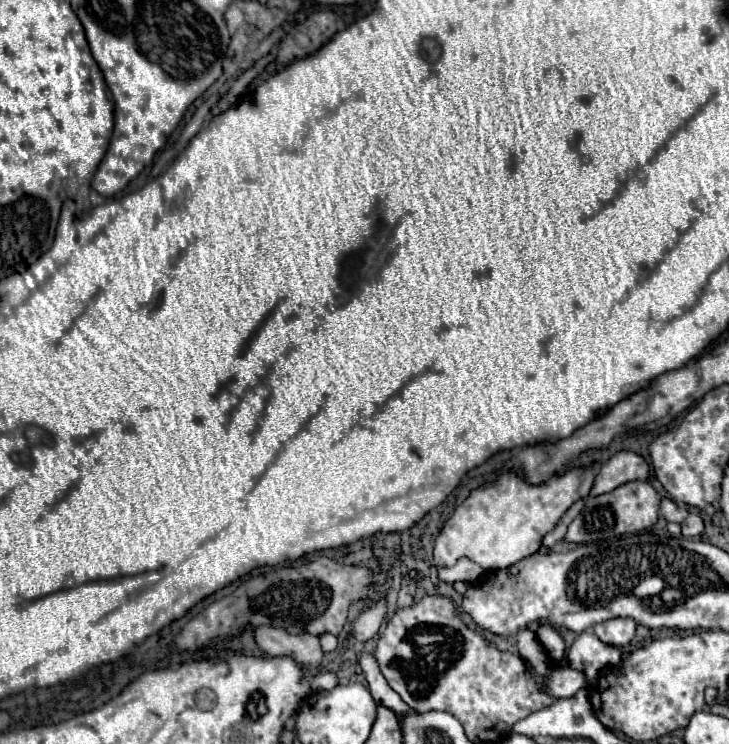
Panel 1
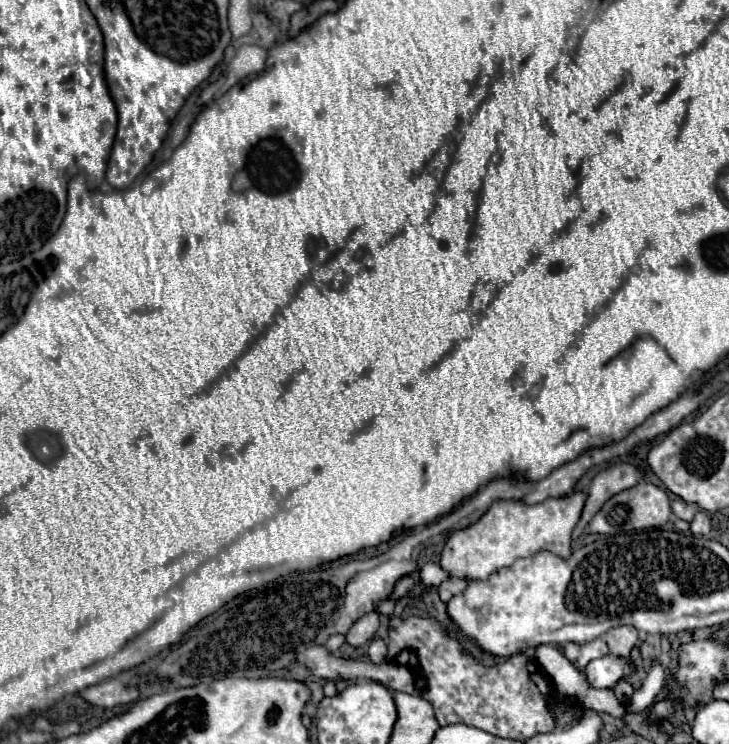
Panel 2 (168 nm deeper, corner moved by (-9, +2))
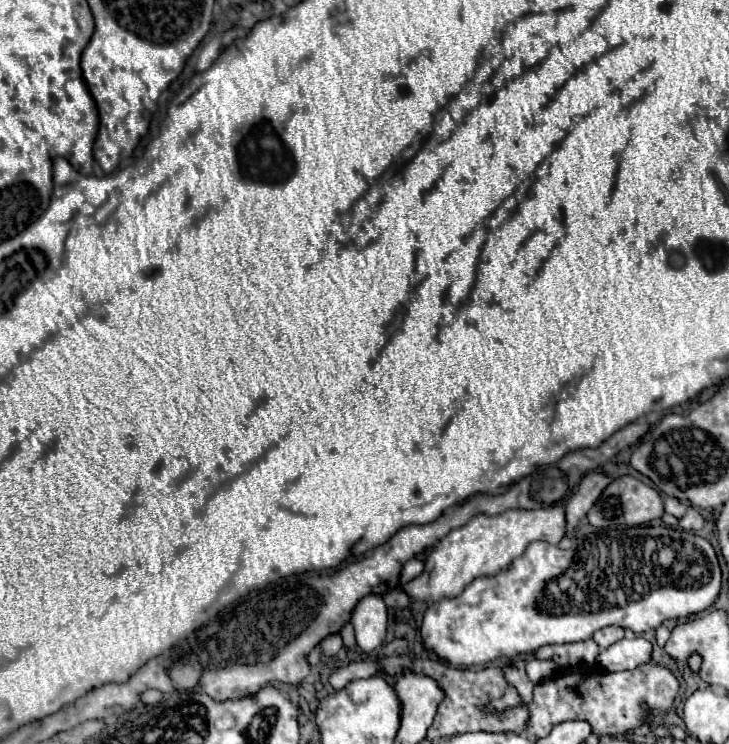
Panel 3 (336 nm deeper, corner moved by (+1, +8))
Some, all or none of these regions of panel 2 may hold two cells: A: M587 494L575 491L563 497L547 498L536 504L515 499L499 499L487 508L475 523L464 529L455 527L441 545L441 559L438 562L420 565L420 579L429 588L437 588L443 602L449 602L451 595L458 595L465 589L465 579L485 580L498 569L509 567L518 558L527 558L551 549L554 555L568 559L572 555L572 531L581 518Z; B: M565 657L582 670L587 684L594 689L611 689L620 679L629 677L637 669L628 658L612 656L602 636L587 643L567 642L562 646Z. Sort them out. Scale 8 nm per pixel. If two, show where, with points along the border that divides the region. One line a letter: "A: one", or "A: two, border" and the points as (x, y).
A: two, border (437, 562), (450, 572), (450, 577), (437, 588)
B: two, border (609, 654), (593, 658), (581, 669)

